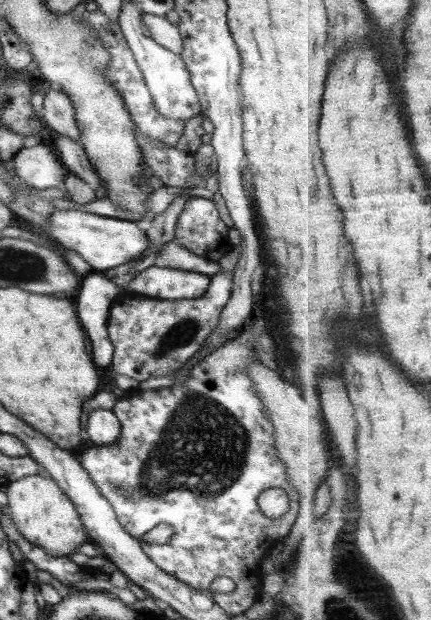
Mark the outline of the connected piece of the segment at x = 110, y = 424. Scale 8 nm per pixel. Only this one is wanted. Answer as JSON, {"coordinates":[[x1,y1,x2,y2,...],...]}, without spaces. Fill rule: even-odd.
{"coordinates":[[93,409,87,416,86,435,94,447,113,442,121,430,121,423,111,410]]}

